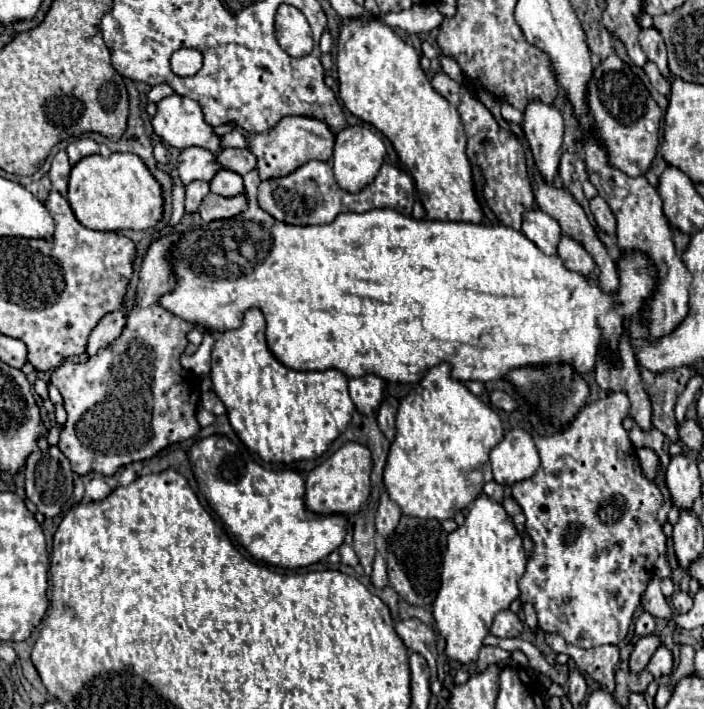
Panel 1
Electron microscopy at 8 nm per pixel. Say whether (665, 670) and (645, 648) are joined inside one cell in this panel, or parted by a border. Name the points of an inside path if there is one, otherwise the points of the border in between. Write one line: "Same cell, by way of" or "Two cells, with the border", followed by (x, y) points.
Two cells, with the border (646, 669), (649, 660), (651, 660), (653, 654), (655, 654), (655, 652), (657, 651), (657, 648), (660, 648), (660, 645), (662, 645)

